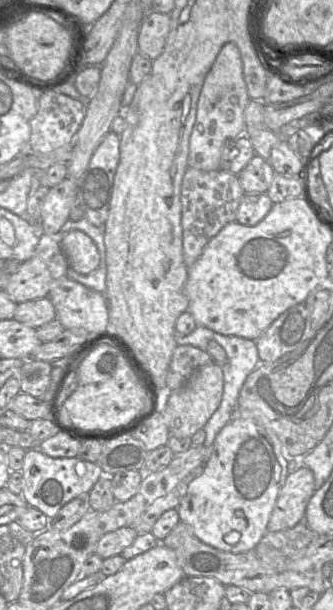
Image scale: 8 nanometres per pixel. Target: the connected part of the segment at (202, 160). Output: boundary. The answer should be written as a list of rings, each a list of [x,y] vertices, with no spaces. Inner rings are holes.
[[[225,43],[207,73],[197,105],[196,121],[189,141],[188,167],[202,171],[220,169],[226,141],[245,132],[244,111],[250,98],[243,75],[243,63],[237,46]]]

